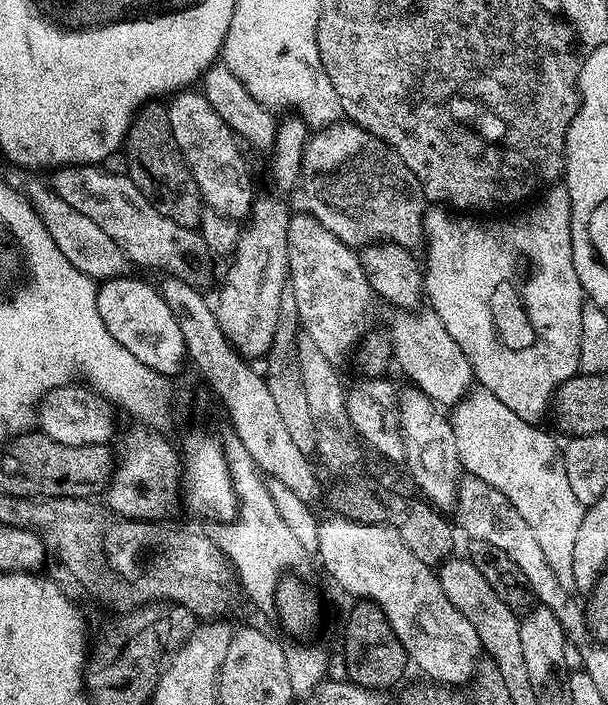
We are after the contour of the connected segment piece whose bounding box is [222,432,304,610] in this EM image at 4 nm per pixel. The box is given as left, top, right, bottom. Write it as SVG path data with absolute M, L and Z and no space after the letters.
M229 433L228 438L224 440L223 443L223 450L224 450L224 457L226 458L228 472L231 474L231 484L234 486L235 498L237 503L237 513L236 519L234 521L234 527L236 530L229 536L228 544L226 543L226 555L231 562L232 566L234 567L235 575L238 577L239 583L240 580L244 583L244 592L246 595L249 596L250 599L253 600L254 603L257 604L260 608L268 608L268 610L275 609L276 607L276 588L280 585L281 580L285 579L286 573L284 572L287 568L296 568L299 566L300 563L304 560L304 548L300 545L300 536L298 533L295 532L293 525L287 520L286 518L282 518L279 511L277 511L274 502L272 501L272 496L270 496L268 482L265 478L260 468L254 462L254 458L250 456L250 452L246 449L246 446L242 444L242 440L238 438L235 433Z

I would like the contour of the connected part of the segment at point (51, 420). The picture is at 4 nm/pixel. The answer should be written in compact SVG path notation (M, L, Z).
M76 382L64 384L60 388L50 390L40 399L35 423L39 431L54 438L54 442L62 442L62 446L108 444L117 435L118 427L116 428L117 409L115 407L112 409L107 403L111 404L100 392L91 387L81 386Z

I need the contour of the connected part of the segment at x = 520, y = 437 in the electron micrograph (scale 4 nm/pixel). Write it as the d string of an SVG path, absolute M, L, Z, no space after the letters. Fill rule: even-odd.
M476 386L469 391L468 395L463 398L451 409L450 419L452 429L454 430L454 442L458 442L458 458L460 459L460 467L465 473L478 477L482 482L486 482L490 486L494 486L494 490L498 490L513 506L518 510L518 514L522 514L522 518L530 526L530 530L534 530L534 538L538 538L538 546L542 546L542 554L546 554L546 562L550 562L550 570L554 570L554 574L565 586L571 585L572 571L574 570L574 542L578 535L578 526L582 526L582 518L584 517L585 505L578 502L578 498L574 498L574 489L570 486L570 481L566 478L566 466L562 455L561 445L556 445L556 440L548 432L543 432L543 427L526 422L522 418L518 418L518 414L514 414L514 410L510 410L510 406L505 406L503 402L498 402L498 398L494 398L494 394L490 394L490 390Z

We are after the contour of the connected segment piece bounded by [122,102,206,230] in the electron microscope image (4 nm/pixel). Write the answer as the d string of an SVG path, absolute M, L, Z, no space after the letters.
M146 102L132 117L132 124L124 136L122 155L128 164L128 179L142 190L158 214L170 218L170 222L178 222L183 228L199 229L206 205L200 197L198 182L194 182L194 174L190 174L190 166L186 166L186 158L182 158L178 142L174 142L168 109L163 103Z

